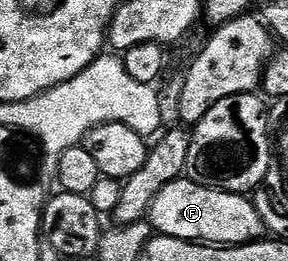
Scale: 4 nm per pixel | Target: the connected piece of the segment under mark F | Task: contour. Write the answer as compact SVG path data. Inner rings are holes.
M180 177L165 185L165 189L161 189L157 197L153 197L149 222L160 235L204 245L254 243L262 240L265 235L261 213L257 213L254 202L247 195L197 185L186 177Z

